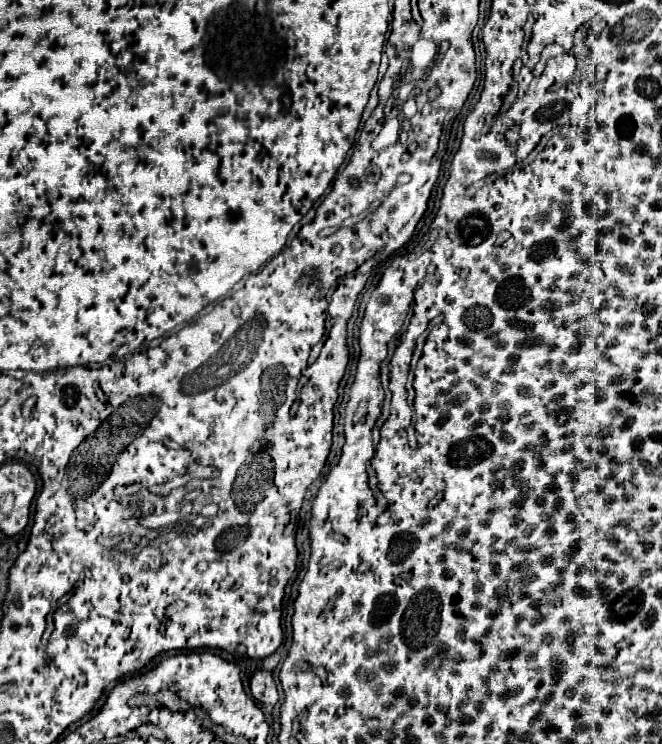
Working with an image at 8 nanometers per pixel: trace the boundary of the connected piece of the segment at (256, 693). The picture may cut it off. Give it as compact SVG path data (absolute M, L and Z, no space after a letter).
M260 670L252 676L250 680L250 692L252 696L260 702L260 704L270 704L274 706L278 702L278 690L276 690L276 682L272 678L270 672Z

